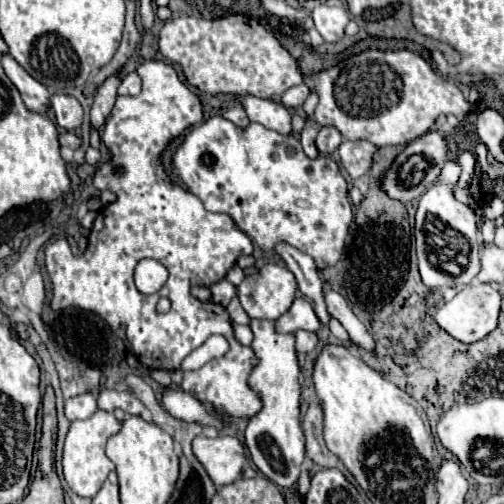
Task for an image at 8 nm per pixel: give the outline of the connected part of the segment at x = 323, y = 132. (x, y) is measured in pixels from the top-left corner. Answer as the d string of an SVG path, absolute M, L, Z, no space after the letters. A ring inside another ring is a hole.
M322 127L318 131L316 147L322 155L332 155L340 143L342 143L342 135L340 135L340 131L336 131L336 127Z

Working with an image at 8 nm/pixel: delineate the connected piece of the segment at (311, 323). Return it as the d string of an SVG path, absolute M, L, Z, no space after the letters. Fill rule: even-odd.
M298 297L294 299L292 307L276 321L276 329L280 333L296 333L298 329L306 331L318 331L322 327L320 319L316 319L316 313L312 311L312 303Z

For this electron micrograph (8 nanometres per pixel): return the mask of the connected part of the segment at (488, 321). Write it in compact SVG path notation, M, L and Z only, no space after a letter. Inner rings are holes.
M472 283L472 285L464 287L452 301L444 303L438 309L438 313L434 315L434 321L446 333L450 333L454 339L468 345L468 343L476 343L476 341L484 339L486 335L490 335L496 329L500 305L502 305L502 297L500 297L498 289L494 289L490 283Z

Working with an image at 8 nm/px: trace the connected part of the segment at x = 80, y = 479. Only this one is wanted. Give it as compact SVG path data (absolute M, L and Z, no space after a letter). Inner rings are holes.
M96 411L92 417L84 421L74 421L70 425L70 431L64 443L62 467L64 467L64 477L70 489L78 493L80 497L94 497L104 485L108 473L114 469L114 463L106 457L104 447L106 447L106 441L112 435L116 435L116 431L120 431L120 423L114 417L114 413L108 413L108 411Z

